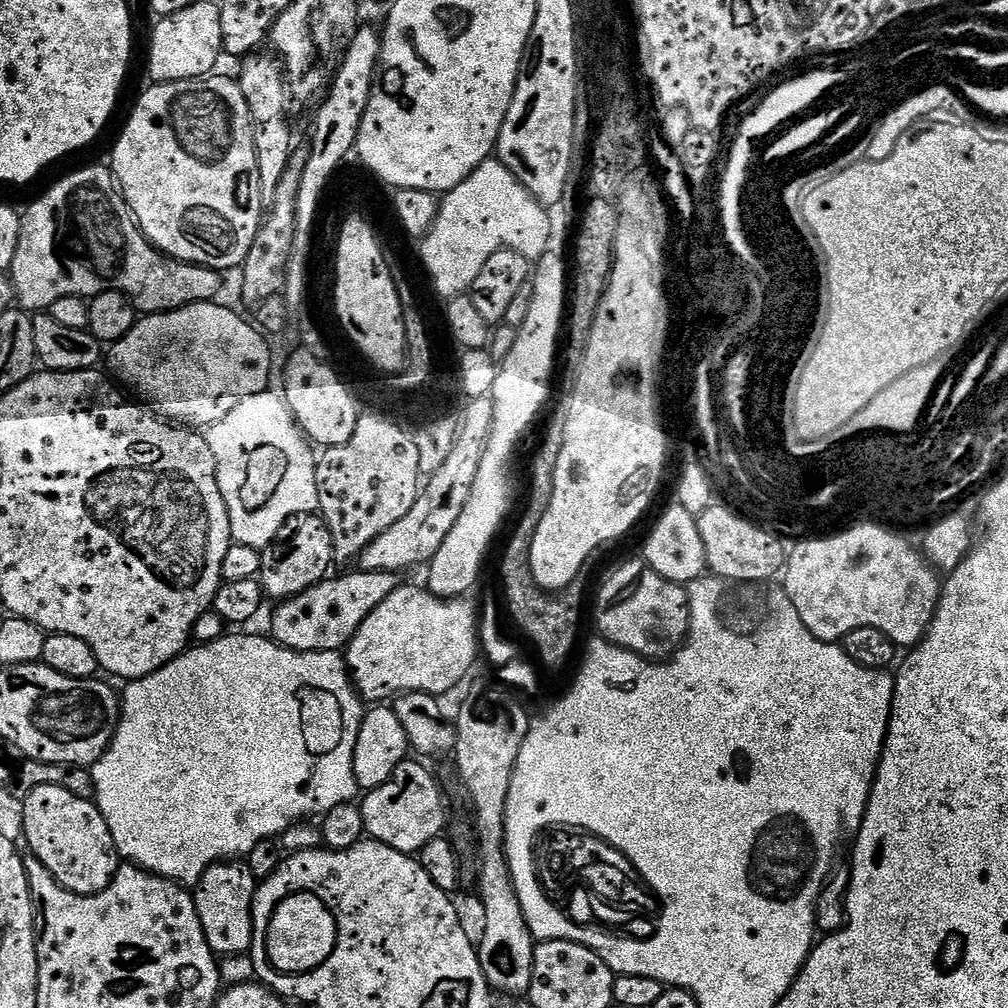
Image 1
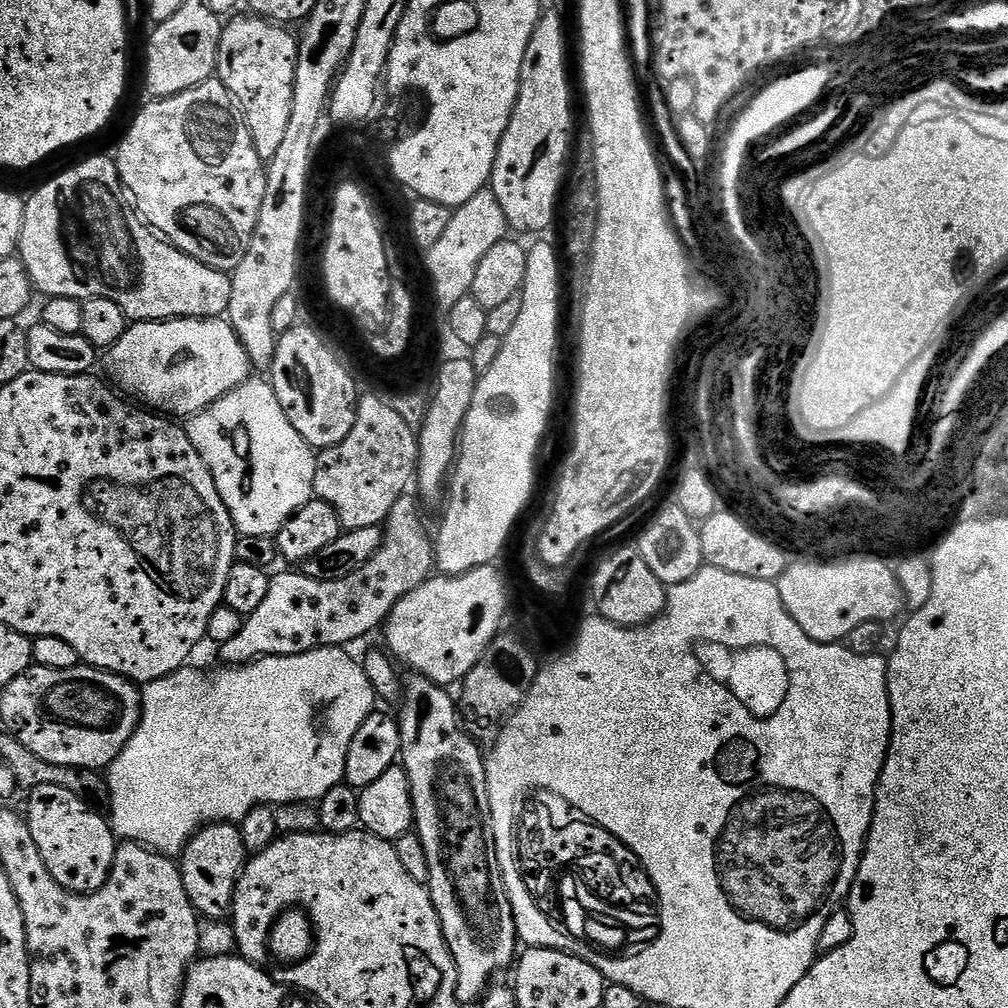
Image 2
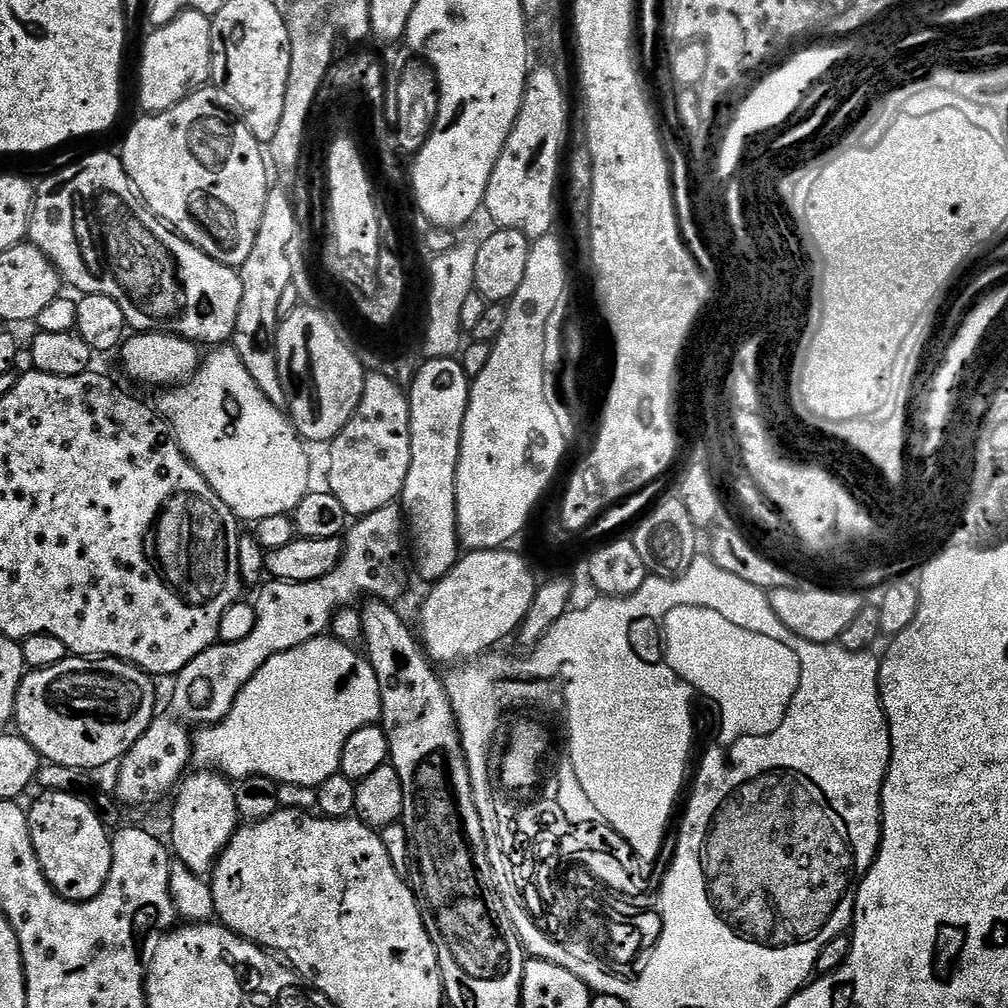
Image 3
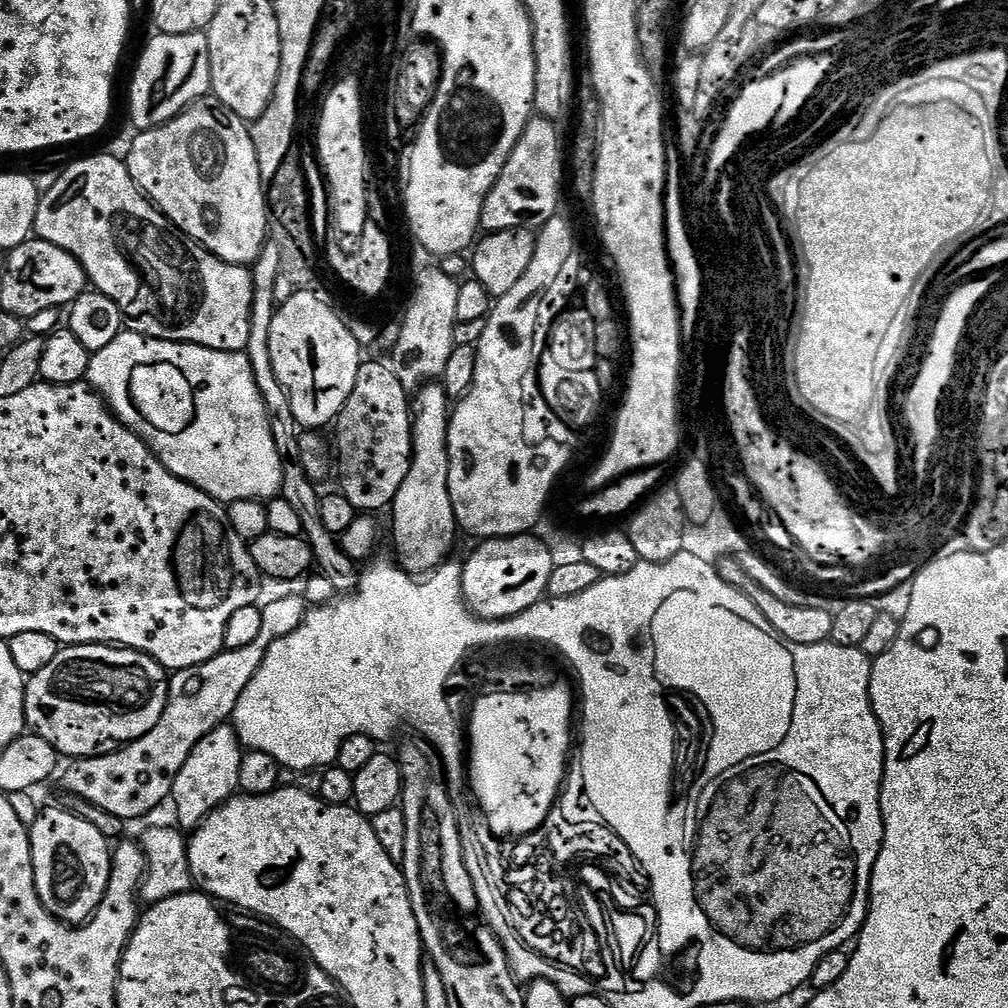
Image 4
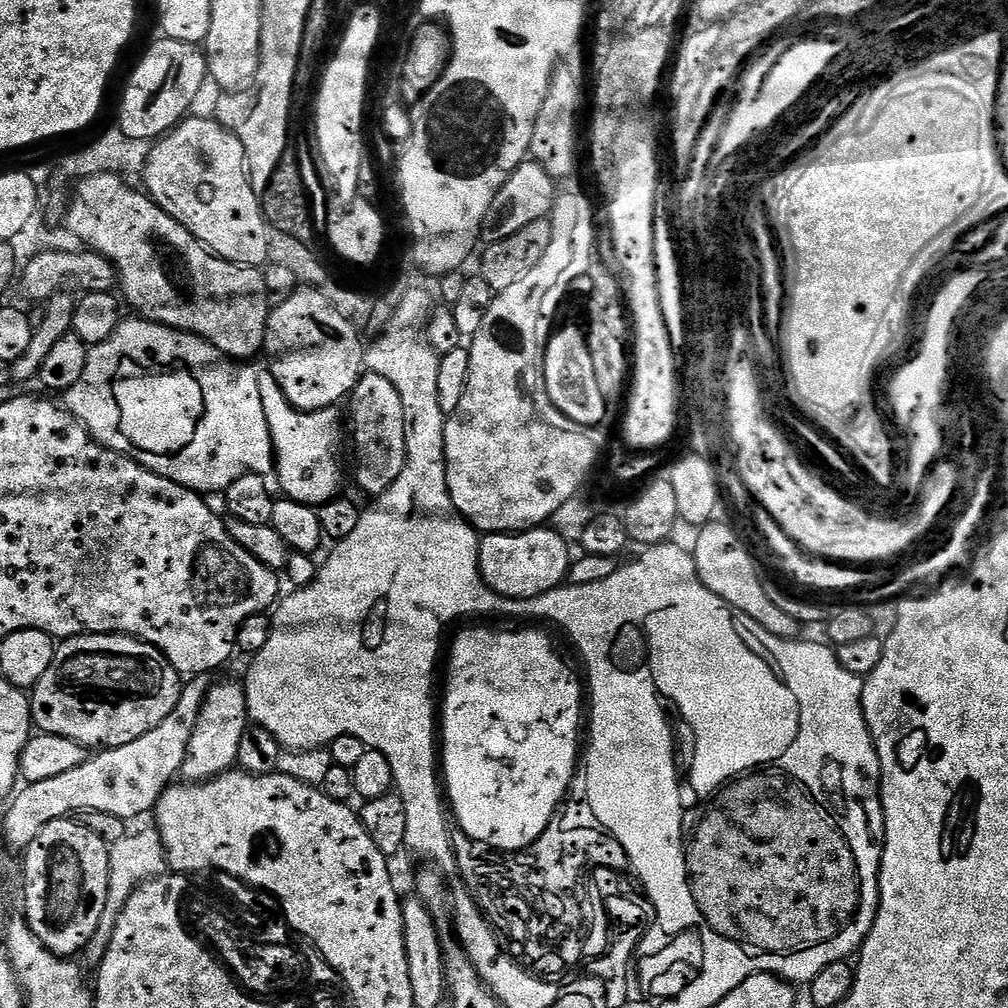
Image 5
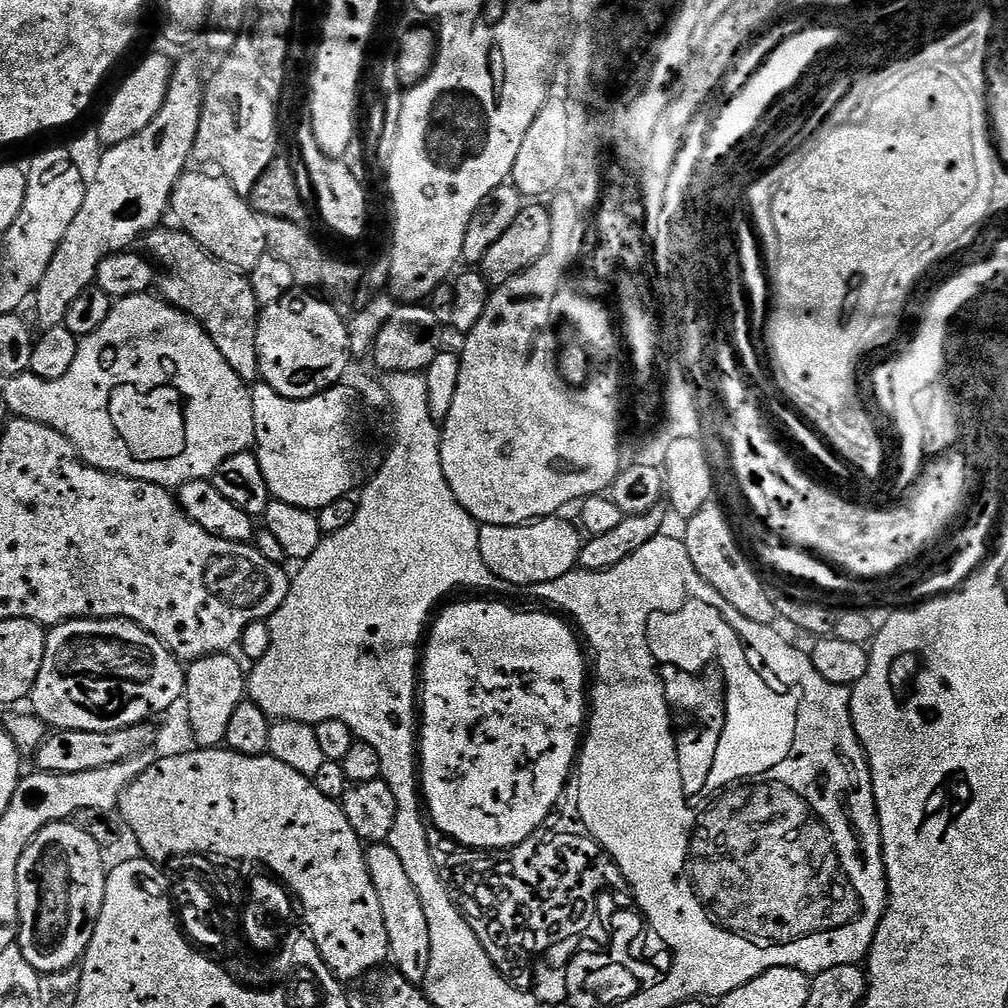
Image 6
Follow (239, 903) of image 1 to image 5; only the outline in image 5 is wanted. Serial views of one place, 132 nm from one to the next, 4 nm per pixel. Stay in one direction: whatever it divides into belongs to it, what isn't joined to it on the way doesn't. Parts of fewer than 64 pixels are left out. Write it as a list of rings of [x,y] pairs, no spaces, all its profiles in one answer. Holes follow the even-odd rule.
[[[239,679],[213,683],[198,714],[198,726],[194,726],[188,756],[180,767],[180,776],[188,782],[203,782],[213,780],[223,772],[233,771],[238,764],[238,745],[242,743],[242,734],[249,727],[248,699],[243,683]]]

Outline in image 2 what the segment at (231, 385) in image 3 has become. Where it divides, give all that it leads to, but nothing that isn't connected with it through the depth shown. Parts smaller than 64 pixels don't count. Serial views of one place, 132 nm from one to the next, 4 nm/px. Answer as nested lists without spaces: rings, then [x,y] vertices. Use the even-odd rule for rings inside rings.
[[[249,378],[244,383],[230,390],[218,402],[214,402],[205,412],[191,417],[187,421],[186,431],[190,442],[194,442],[194,450],[202,454],[202,462],[212,471],[214,482],[218,486],[218,494],[234,522],[240,536],[275,537],[281,526],[287,522],[306,502],[314,498],[314,474],[316,473],[316,457],[312,445],[307,444],[290,426],[290,418],[286,418],[286,410],[278,402],[271,383],[264,378]]]

